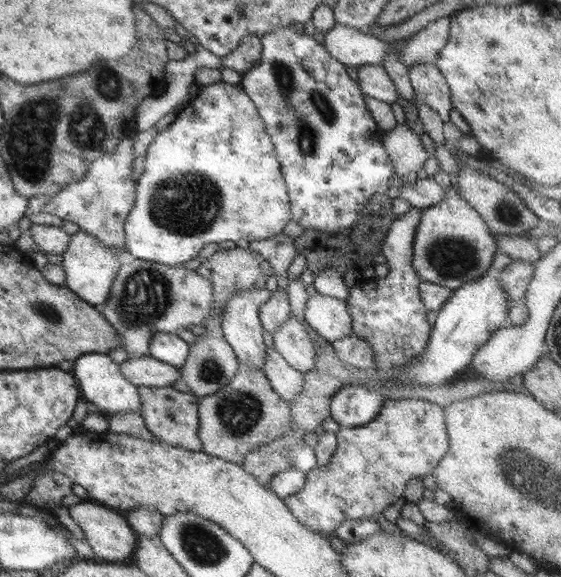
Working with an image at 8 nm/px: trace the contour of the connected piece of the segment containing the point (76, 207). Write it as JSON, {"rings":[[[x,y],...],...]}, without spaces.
{"rings":[[[136,135],[133,138],[122,137],[113,153],[94,160],[82,180],[67,184],[58,194],[29,198],[26,215],[38,212],[54,214],[76,224],[80,230],[95,236],[107,246],[120,249],[121,252],[126,250],[124,226],[135,201],[136,180],[131,176],[135,141]]]}

